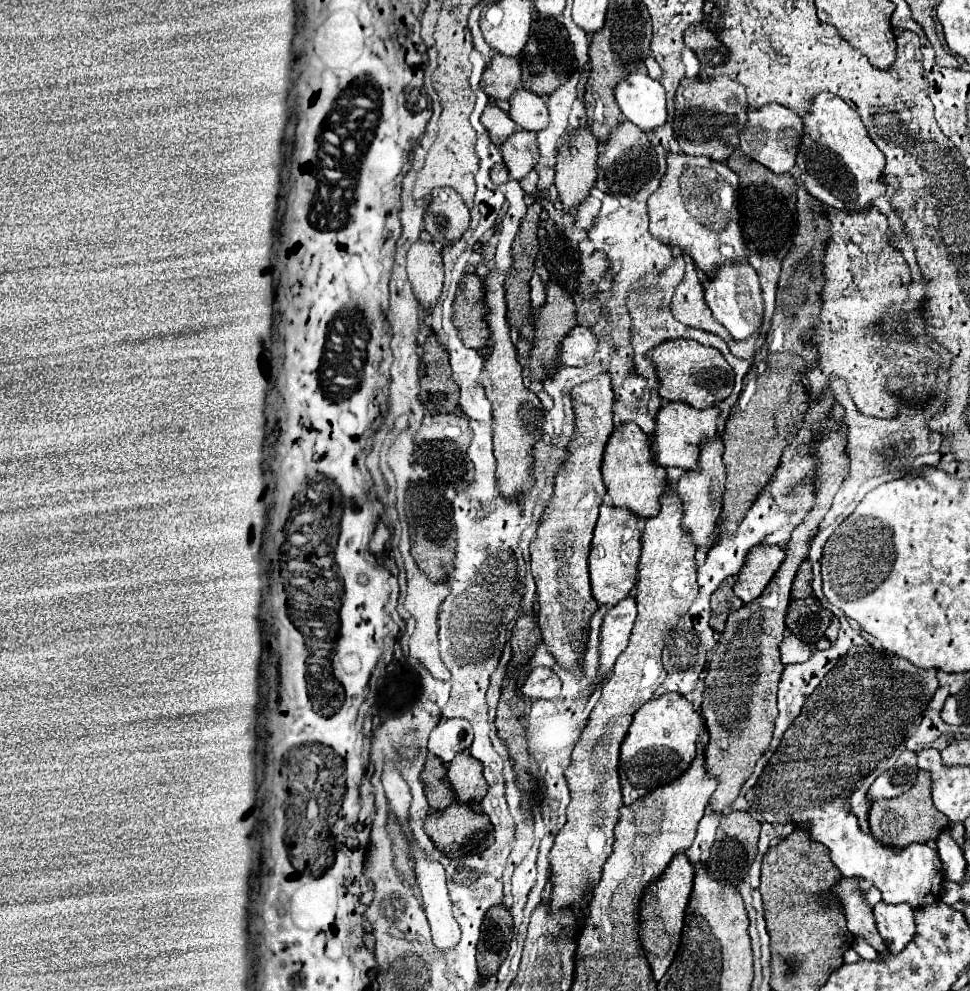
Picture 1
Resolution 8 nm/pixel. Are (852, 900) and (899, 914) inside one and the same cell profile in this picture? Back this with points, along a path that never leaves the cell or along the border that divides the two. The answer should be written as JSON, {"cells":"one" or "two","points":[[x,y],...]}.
{"cells":"two","points":[[872,908],[877,930],[879,931],[879,934],[881,935],[883,942],[885,942],[885,944],[887,945],[890,955]]}

